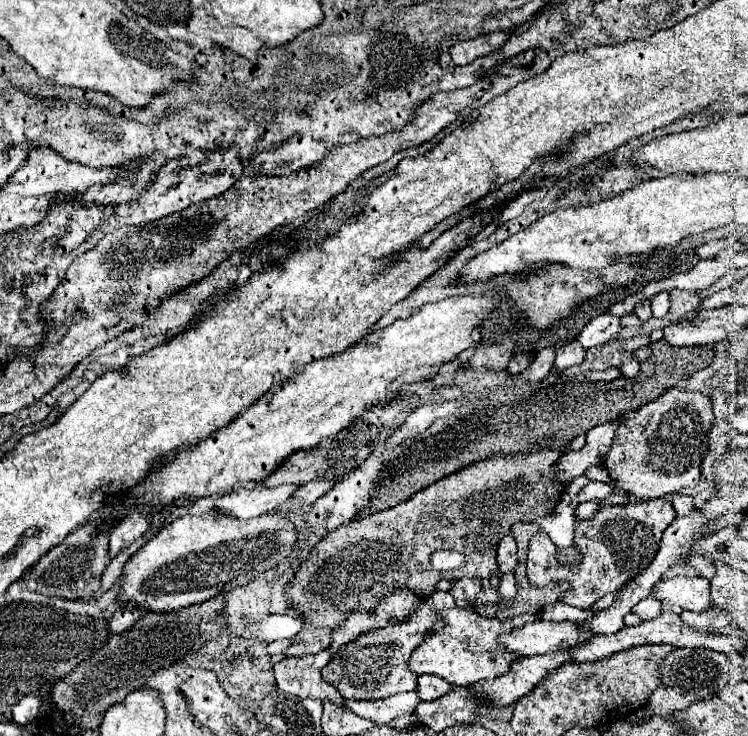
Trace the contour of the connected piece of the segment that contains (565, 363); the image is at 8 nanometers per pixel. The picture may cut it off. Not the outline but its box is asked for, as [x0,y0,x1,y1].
[555,340,585,370]

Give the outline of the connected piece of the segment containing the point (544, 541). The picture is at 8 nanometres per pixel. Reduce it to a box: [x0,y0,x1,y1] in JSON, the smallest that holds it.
[529,498,677,608]

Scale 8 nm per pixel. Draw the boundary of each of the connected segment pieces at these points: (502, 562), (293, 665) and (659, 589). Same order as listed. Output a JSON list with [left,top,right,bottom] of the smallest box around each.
[[497,532,517,574],[275,648,343,702],[651,576,711,612]]

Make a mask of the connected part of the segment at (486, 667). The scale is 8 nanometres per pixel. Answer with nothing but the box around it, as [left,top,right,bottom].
[407,608,539,686]

